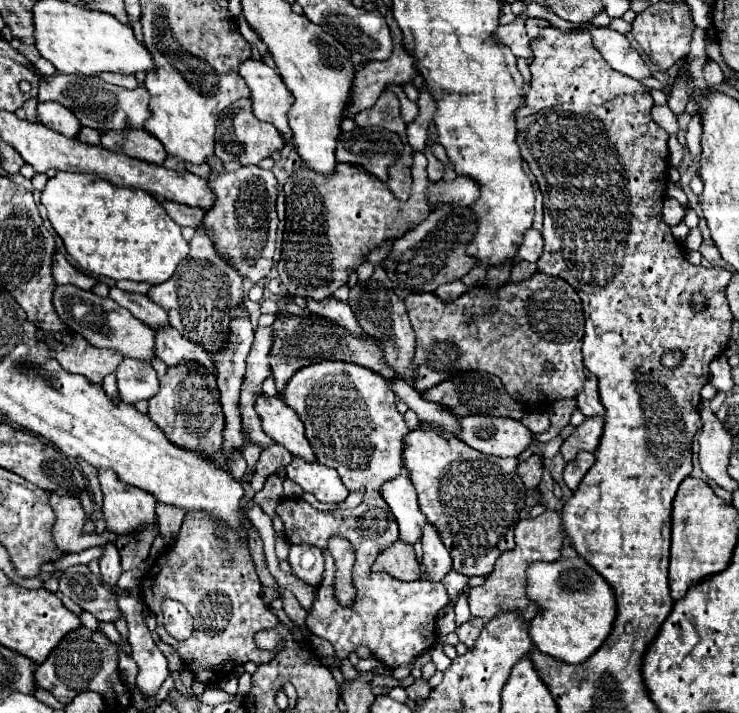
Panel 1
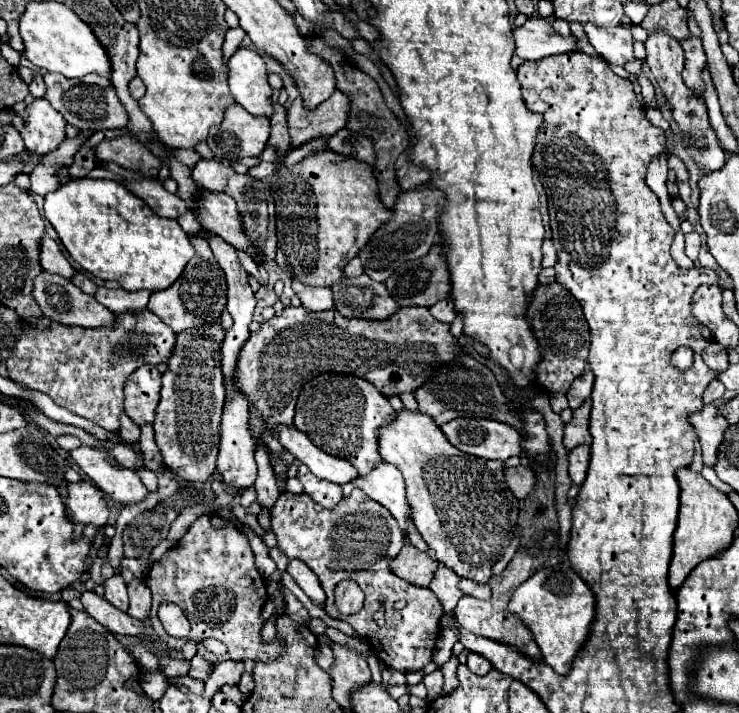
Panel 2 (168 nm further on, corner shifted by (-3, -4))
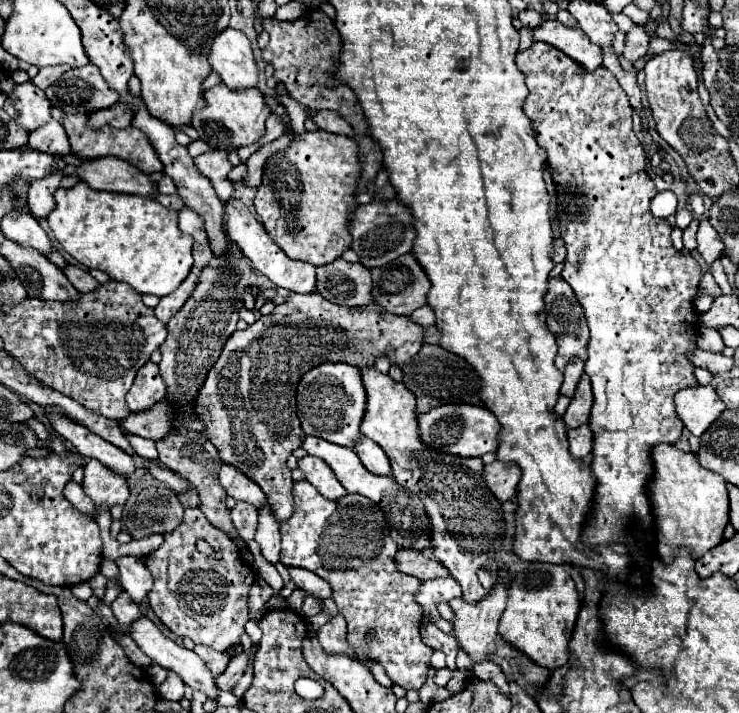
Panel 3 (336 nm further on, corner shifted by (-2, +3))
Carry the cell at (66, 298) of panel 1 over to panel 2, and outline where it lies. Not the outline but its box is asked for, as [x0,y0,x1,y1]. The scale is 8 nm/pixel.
[32,272,114,328]

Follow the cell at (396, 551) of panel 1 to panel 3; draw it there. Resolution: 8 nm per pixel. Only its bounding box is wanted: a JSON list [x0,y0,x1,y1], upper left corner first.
[395,549,449,581]

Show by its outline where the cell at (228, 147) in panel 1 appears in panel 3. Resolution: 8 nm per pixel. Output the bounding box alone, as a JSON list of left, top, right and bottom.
[193,83,271,151]

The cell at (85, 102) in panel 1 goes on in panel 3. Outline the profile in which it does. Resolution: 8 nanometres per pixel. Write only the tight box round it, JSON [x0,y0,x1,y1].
[47,63,119,115]

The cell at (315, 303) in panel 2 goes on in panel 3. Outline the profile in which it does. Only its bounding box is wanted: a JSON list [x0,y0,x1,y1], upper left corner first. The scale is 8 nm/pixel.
[225,199,317,293]

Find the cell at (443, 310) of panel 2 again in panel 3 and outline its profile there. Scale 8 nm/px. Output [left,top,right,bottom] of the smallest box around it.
[411,305,435,327]

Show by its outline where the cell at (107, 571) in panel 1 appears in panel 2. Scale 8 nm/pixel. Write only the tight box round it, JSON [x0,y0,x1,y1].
[104,574,128,612]

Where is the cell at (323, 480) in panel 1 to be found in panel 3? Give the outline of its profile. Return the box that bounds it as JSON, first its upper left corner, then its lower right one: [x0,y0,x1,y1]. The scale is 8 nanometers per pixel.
[299,457,347,499]

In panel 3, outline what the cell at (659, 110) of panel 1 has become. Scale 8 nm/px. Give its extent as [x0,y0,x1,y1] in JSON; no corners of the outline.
[623,29,649,61]

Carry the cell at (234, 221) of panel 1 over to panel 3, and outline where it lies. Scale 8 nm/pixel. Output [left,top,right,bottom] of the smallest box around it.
[195,149,235,195]

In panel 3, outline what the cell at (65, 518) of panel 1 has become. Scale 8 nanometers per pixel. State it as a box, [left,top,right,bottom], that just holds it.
[83,461,127,509]

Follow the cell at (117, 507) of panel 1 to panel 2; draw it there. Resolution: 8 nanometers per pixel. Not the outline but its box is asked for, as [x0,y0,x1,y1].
[70,444,148,506]

